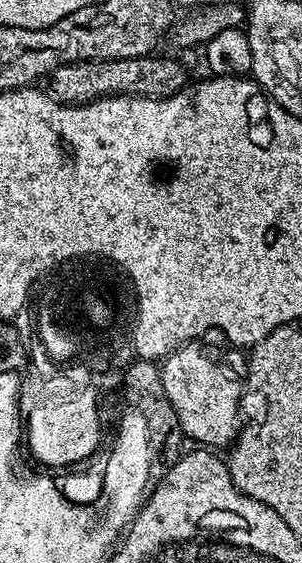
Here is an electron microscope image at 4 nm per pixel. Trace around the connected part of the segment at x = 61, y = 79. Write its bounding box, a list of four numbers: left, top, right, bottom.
[47,54,186,104]

